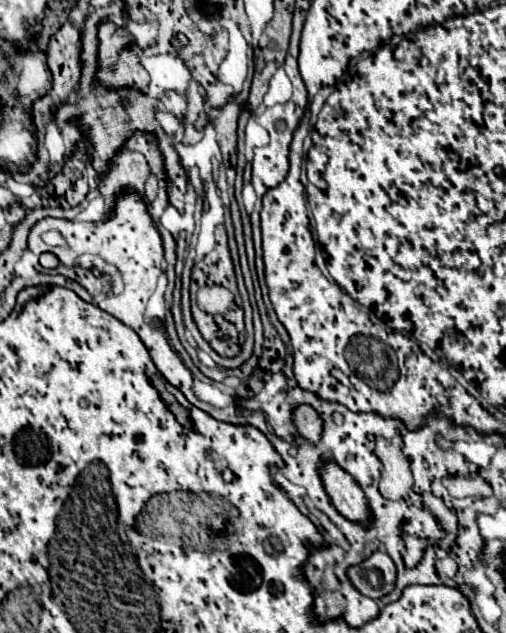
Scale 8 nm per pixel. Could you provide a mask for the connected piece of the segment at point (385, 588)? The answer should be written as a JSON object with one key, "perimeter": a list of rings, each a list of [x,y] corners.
{"perimeter":[[[374,552],[362,564],[352,566],[348,578],[364,596],[380,600],[396,586],[396,564],[386,552]]]}

